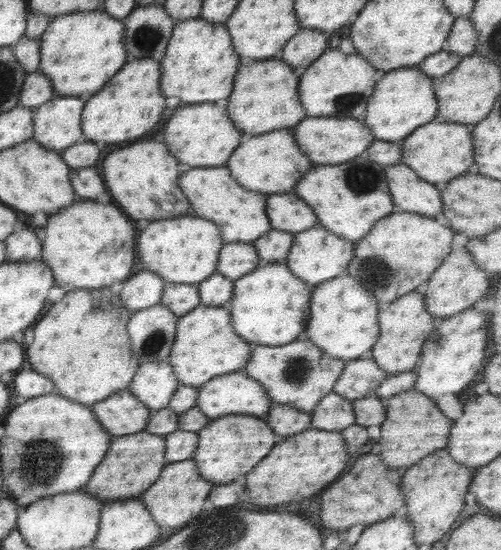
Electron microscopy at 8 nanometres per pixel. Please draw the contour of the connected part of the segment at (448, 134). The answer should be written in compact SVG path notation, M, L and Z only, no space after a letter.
M429 122L419 126L401 142L401 162L430 184L441 186L453 178L468 173L474 166L474 142L467 125L455 122Z

